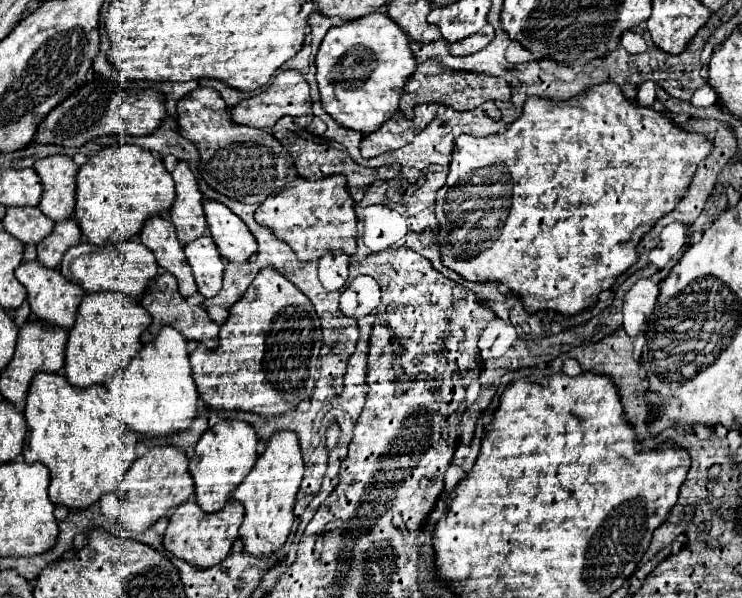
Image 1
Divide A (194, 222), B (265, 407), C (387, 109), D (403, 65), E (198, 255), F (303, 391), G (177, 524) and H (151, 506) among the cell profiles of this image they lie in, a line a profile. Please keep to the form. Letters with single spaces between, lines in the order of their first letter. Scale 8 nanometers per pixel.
A
B F
C D
E
G
H

